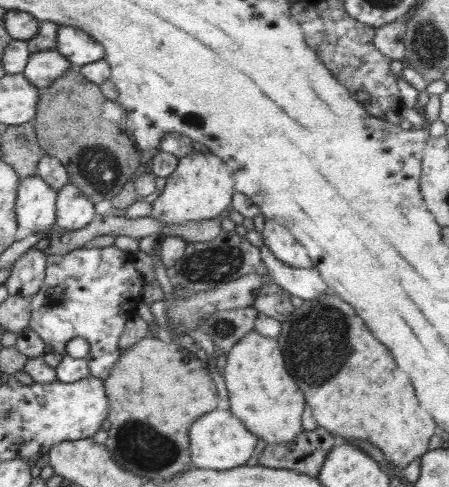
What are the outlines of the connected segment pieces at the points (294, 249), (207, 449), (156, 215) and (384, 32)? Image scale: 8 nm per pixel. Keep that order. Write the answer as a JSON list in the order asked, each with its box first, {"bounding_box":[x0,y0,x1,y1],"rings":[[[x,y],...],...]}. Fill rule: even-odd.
[{"bounding_box":[261,219,313,269],"rings":[[[266,219],[261,234],[264,245],[288,267],[296,269],[313,267],[312,259],[307,255],[304,246],[301,246],[284,226]]]},{"bounding_box":[189,410,261,470],"rings":[[[211,410],[195,420],[189,430],[189,451],[192,465],[198,468],[228,470],[246,465],[261,441],[229,410]]]},{"bounding_box":[150,151,235,225],"rings":[[[193,151],[179,159],[177,167],[166,177],[161,195],[152,202],[150,217],[164,225],[178,225],[187,221],[220,218],[230,206],[235,193],[235,182],[229,166],[214,153]]]},{"bounding_box":[373,17,407,61],"rings":[[[403,17],[396,22],[385,24],[375,30],[373,38],[374,46],[391,60],[404,61],[406,47],[403,43],[403,36],[406,32],[407,18]]]}]

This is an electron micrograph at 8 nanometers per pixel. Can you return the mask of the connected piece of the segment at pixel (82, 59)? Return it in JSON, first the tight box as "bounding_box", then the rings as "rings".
{"bounding_box":[57,25,105,68],"rings":[[[59,25],[57,51],[77,68],[105,58],[104,47],[86,31],[73,26]]]}

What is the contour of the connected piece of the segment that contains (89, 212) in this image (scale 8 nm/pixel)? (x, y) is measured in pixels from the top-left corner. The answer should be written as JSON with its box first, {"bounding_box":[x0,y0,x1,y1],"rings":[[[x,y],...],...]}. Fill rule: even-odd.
{"bounding_box":[55,184,96,231],"rings":[[[71,184],[57,191],[55,224],[66,231],[81,230],[96,216],[95,205]]]}

